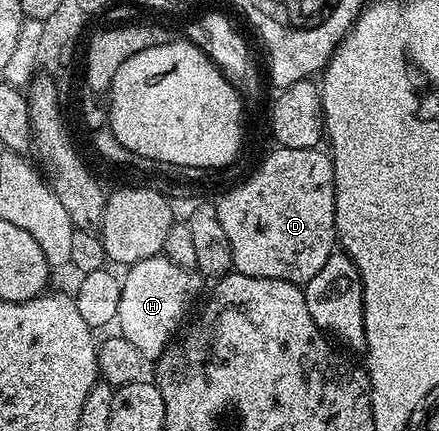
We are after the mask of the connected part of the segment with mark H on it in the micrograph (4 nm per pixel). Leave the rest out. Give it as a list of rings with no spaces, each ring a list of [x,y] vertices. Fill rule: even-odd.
[[[160,253],[130,264],[123,275],[117,331],[141,353],[144,360],[155,361],[176,338],[175,330],[187,315],[195,299],[195,279],[188,268],[175,265]],[[175,335],[175,336],[174,336]]]

